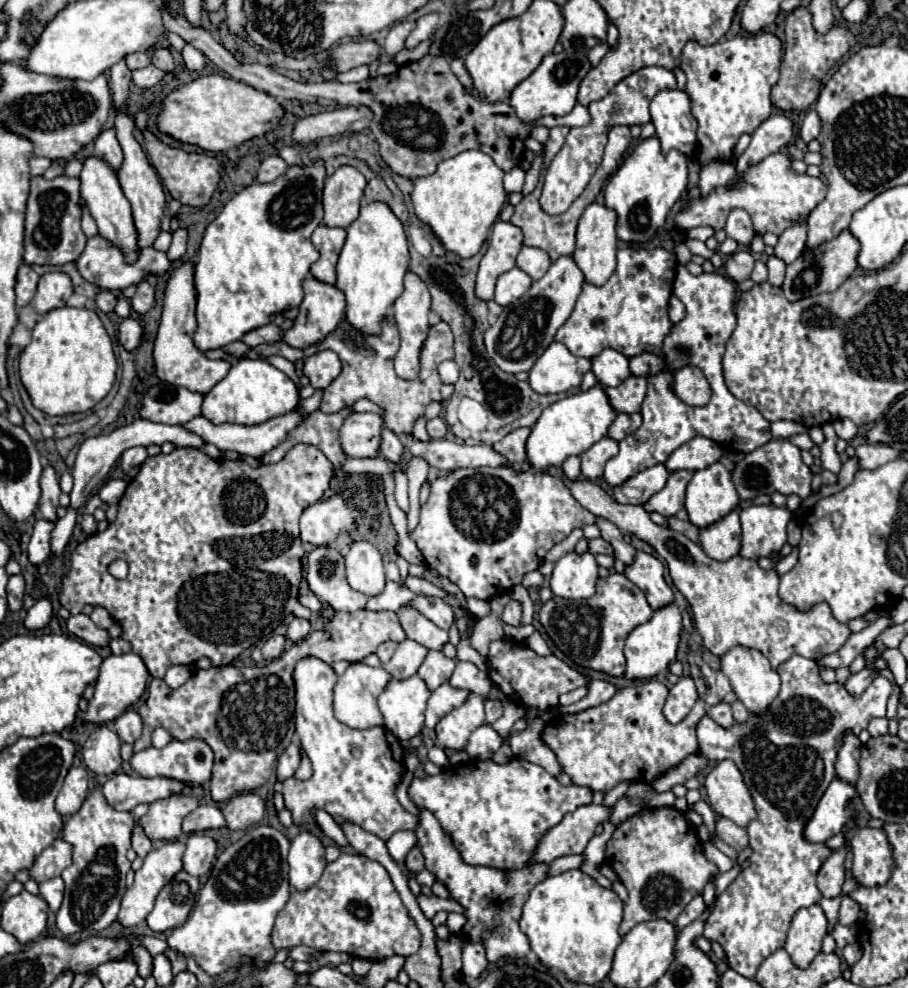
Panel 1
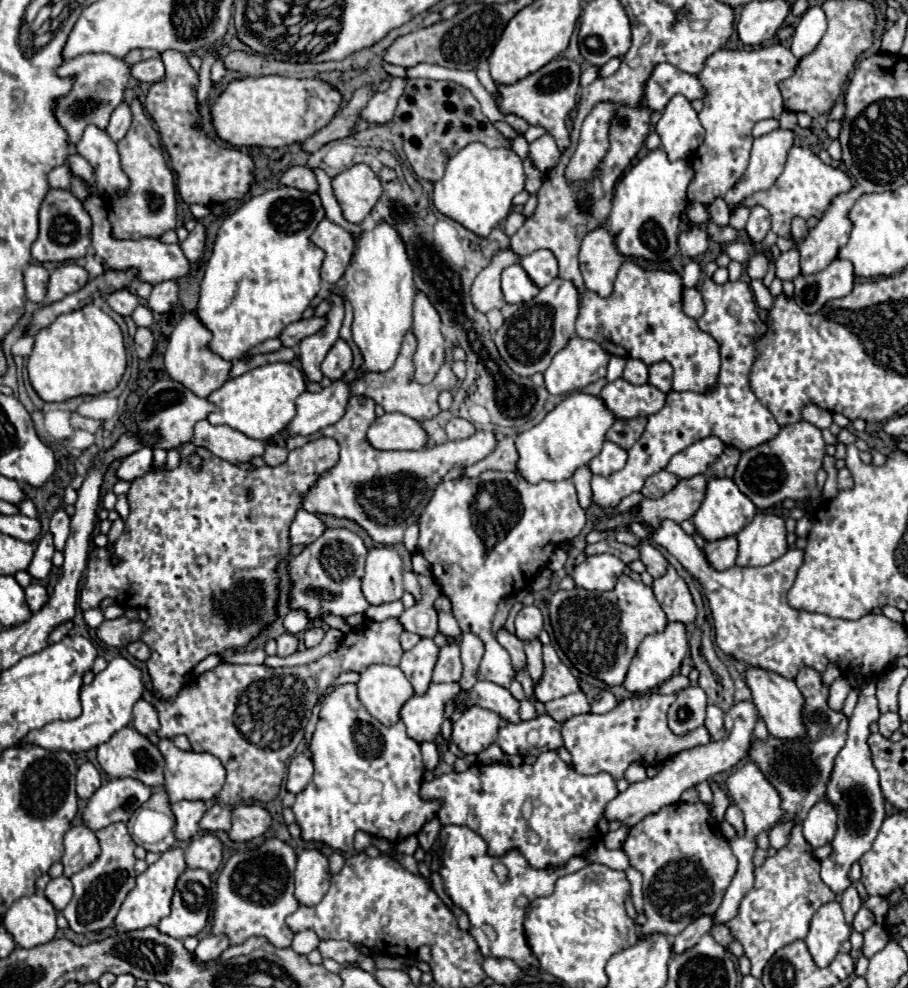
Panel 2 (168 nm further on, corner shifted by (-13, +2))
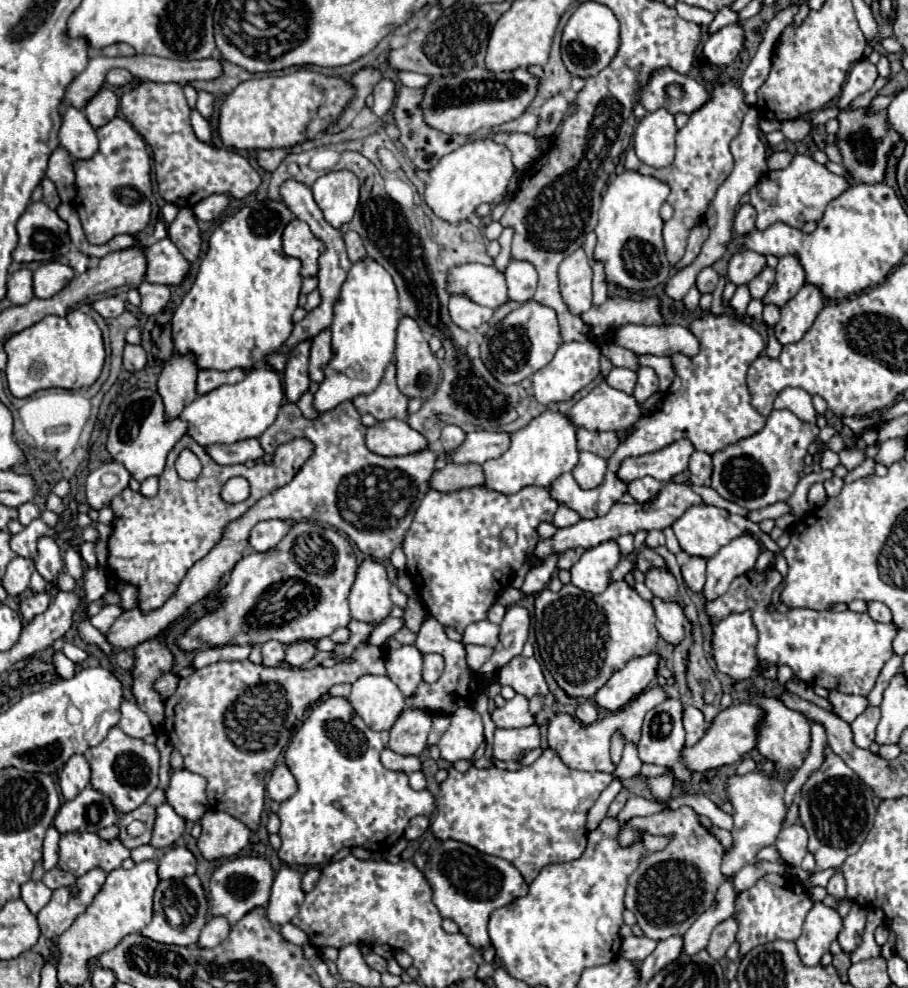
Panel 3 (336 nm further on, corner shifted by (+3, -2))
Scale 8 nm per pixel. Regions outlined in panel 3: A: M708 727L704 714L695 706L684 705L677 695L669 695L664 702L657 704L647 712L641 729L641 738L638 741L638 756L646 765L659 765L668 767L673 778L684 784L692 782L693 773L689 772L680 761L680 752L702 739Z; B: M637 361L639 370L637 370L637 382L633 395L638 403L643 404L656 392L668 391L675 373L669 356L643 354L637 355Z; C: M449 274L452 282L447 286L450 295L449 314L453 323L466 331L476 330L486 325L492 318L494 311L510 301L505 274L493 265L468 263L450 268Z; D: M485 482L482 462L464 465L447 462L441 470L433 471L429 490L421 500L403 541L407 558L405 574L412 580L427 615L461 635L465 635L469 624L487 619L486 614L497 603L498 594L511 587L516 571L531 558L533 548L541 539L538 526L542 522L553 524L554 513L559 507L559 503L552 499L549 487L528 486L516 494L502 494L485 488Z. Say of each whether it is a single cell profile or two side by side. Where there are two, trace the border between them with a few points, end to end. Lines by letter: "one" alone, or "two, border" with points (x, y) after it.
A: two, border (685, 705), (682, 715), (685, 746)
B: two, border (639, 367), (648, 366), (653, 370), (658, 378), (659, 390)
C: two, border (450, 295), (464, 294), (474, 302), (494, 310)
D: two, border (482, 485), (462, 487), (454, 491), (440, 491), (434, 487), (429, 487)

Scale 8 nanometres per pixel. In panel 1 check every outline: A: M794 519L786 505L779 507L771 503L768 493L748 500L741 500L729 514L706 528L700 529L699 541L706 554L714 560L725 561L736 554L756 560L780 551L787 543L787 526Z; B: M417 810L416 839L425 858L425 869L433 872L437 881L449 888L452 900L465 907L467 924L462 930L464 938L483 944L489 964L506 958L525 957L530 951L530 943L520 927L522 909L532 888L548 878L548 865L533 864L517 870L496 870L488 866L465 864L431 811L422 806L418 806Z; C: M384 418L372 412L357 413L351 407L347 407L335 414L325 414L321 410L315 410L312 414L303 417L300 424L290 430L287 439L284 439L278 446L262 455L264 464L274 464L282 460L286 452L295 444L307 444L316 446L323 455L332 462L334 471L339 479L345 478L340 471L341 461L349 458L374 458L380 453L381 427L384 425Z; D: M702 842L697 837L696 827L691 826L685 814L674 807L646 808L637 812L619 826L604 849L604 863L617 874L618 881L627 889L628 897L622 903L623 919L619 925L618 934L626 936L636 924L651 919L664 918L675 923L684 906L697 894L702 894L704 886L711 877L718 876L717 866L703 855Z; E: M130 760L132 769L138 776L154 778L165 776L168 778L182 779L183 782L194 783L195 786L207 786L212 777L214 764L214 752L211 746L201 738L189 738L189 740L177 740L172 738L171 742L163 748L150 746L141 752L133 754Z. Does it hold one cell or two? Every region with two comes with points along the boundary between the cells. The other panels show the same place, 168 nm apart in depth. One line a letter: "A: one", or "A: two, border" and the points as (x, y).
A: two, border (771, 503), (749, 505), (740, 512), (740, 552)
B: one
C: two, border (353, 412), (339, 426), (337, 434), (340, 449), (346, 456)
D: one
E: one

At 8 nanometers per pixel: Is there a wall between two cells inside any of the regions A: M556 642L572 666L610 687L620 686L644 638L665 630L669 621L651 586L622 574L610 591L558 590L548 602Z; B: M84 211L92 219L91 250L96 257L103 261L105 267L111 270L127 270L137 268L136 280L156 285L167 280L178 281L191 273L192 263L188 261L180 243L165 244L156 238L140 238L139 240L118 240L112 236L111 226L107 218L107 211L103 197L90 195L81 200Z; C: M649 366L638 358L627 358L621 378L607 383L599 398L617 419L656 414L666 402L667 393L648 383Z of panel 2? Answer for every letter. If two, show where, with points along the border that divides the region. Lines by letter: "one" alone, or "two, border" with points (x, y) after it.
A: one
B: one
C: two, border (621, 378), (623, 377), (635, 384), (647, 383)

